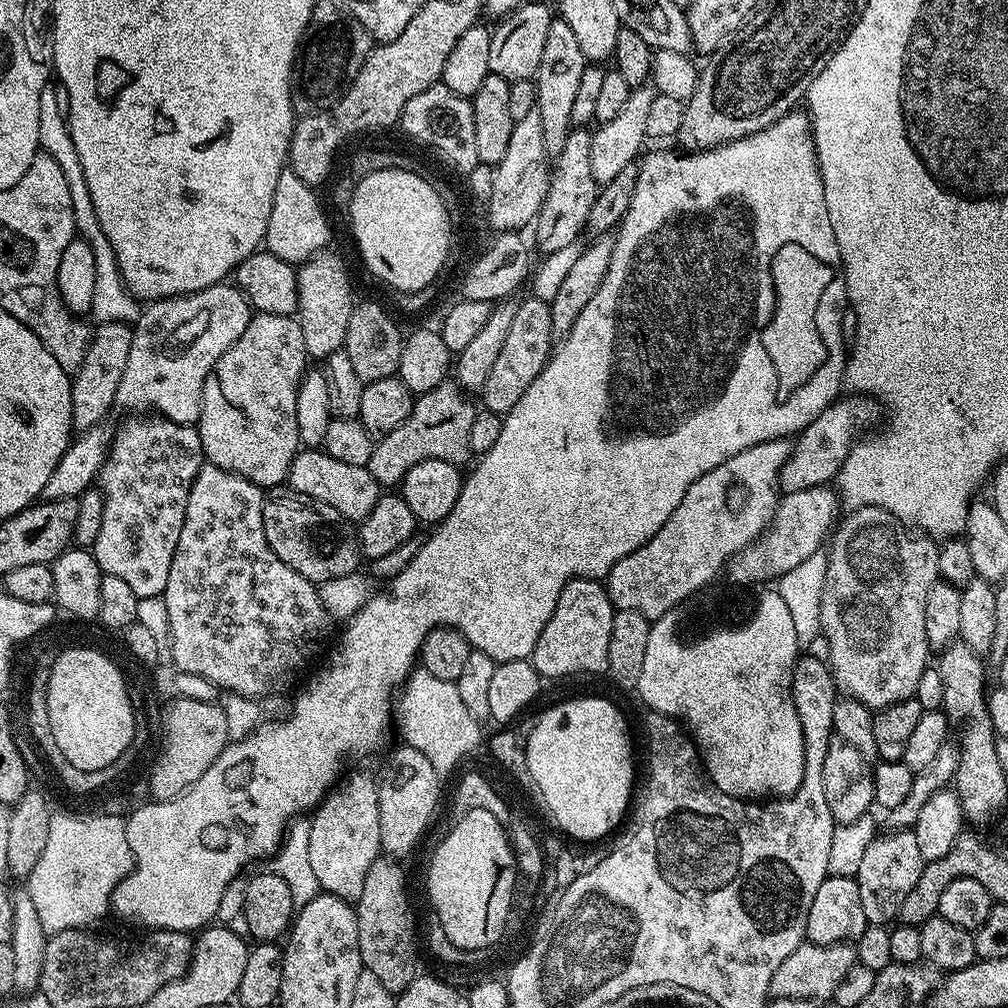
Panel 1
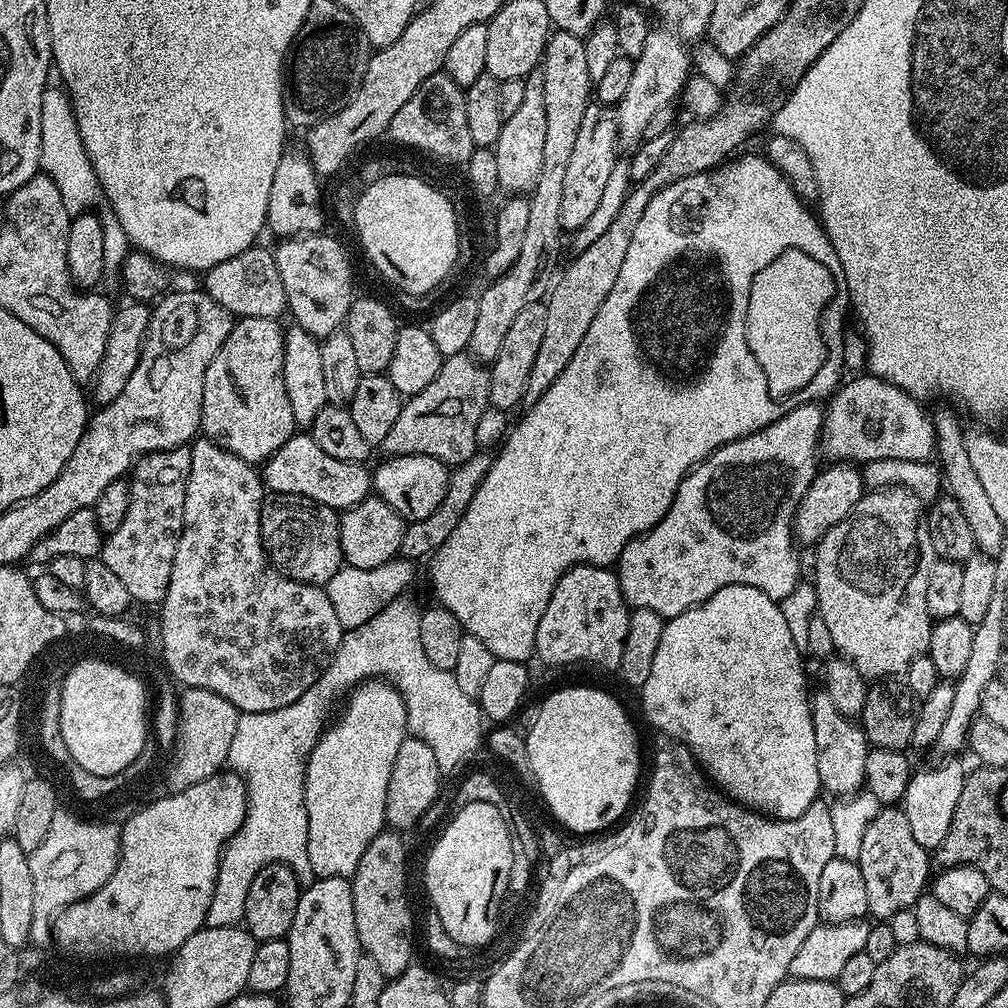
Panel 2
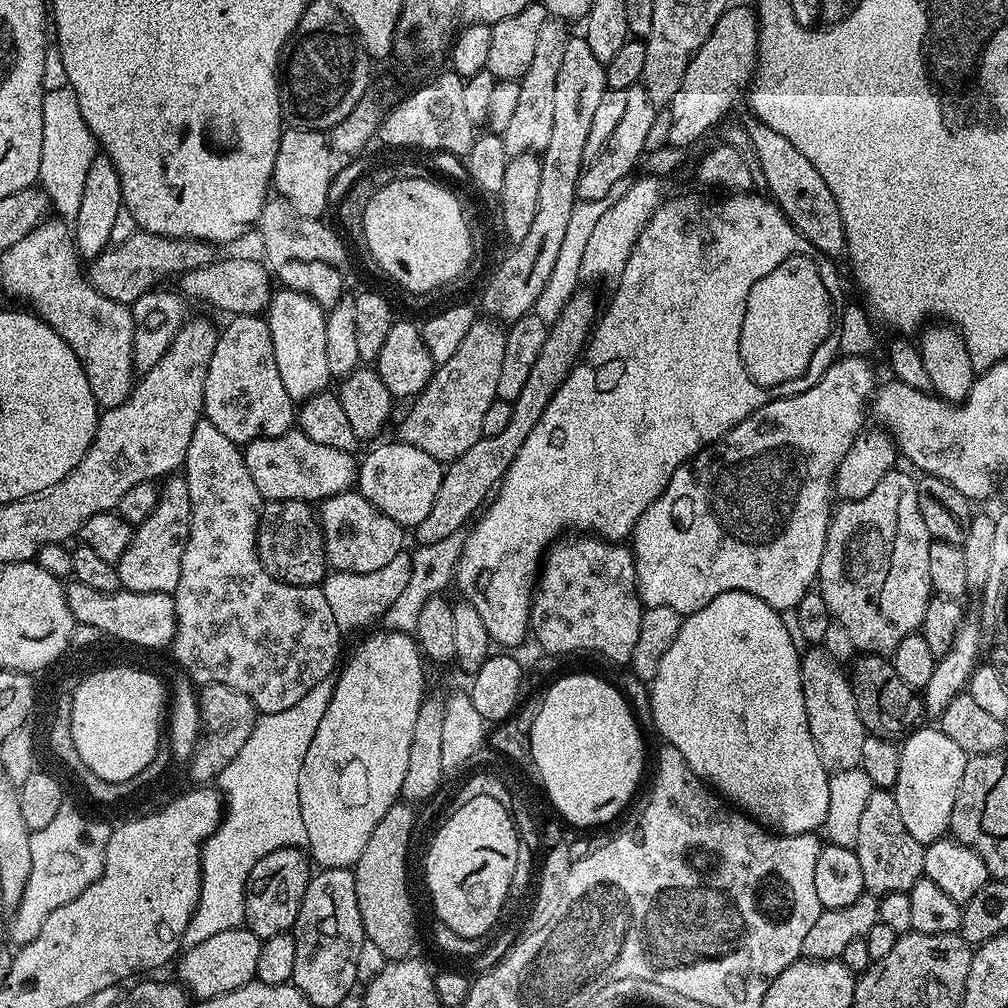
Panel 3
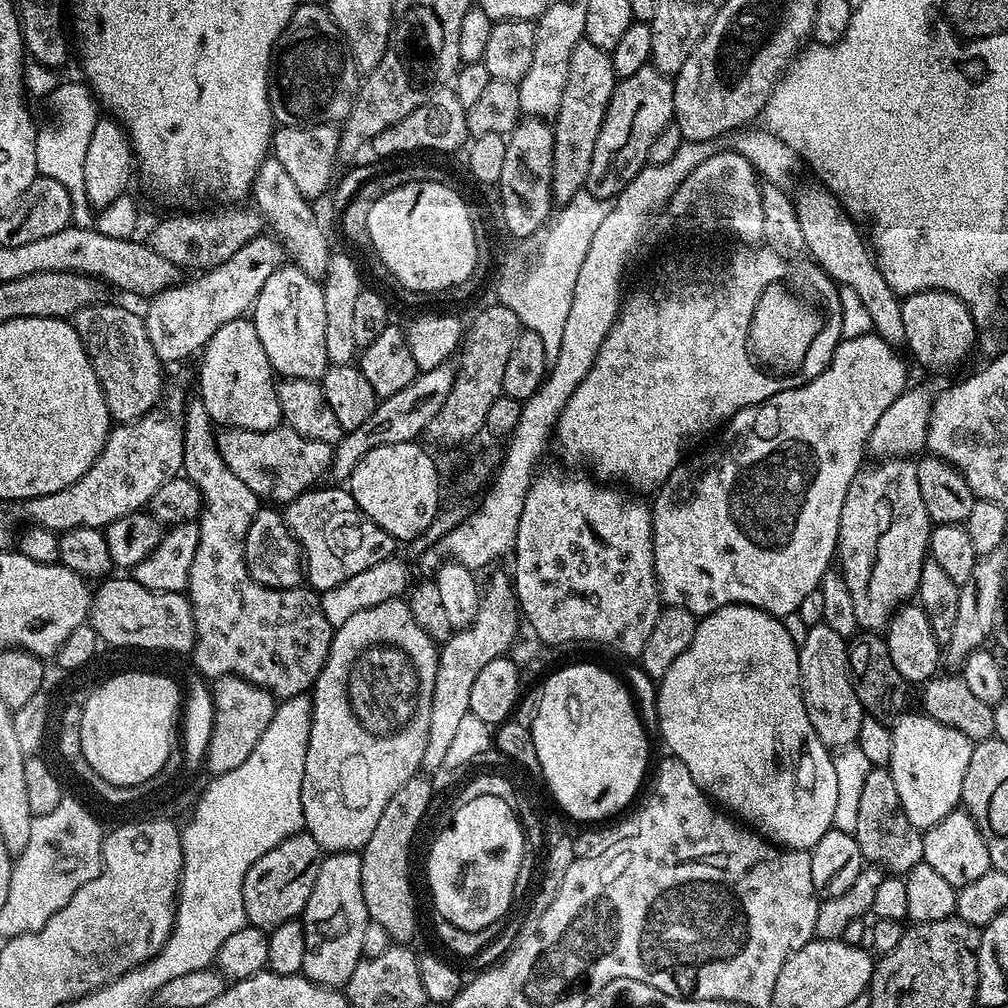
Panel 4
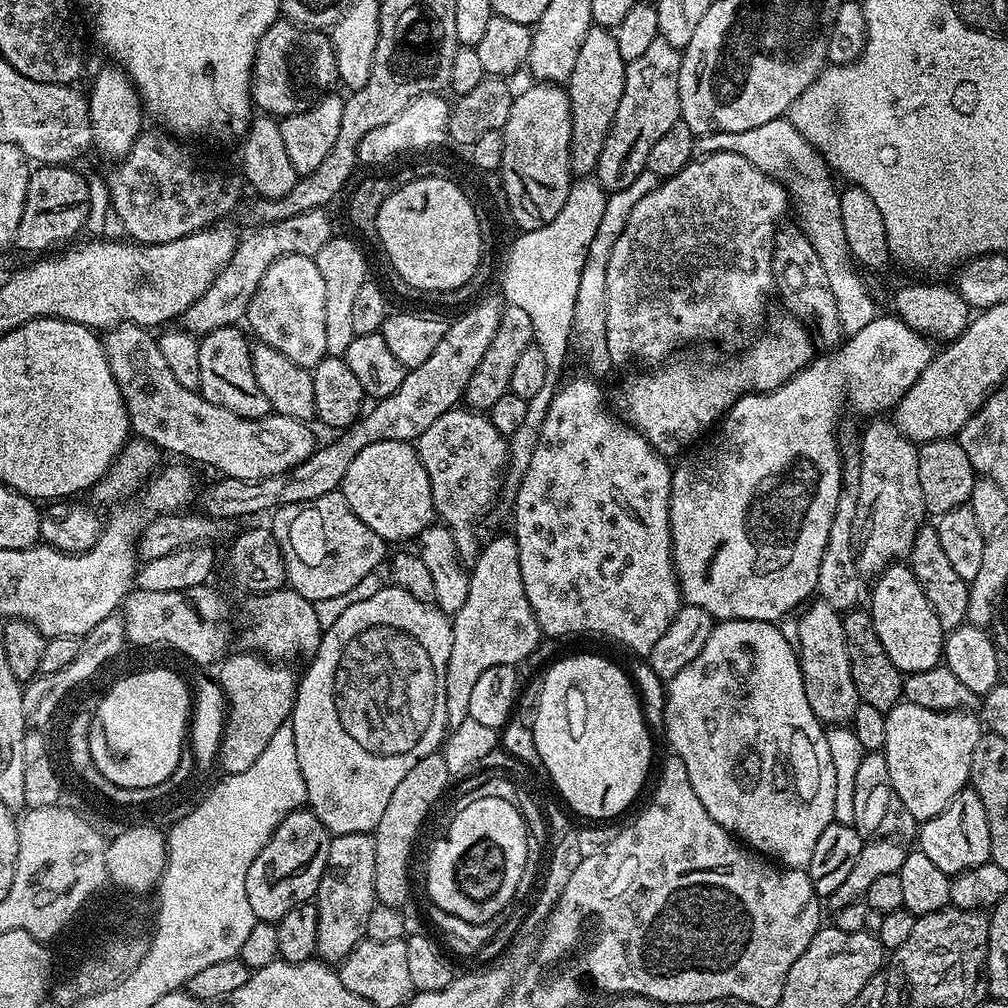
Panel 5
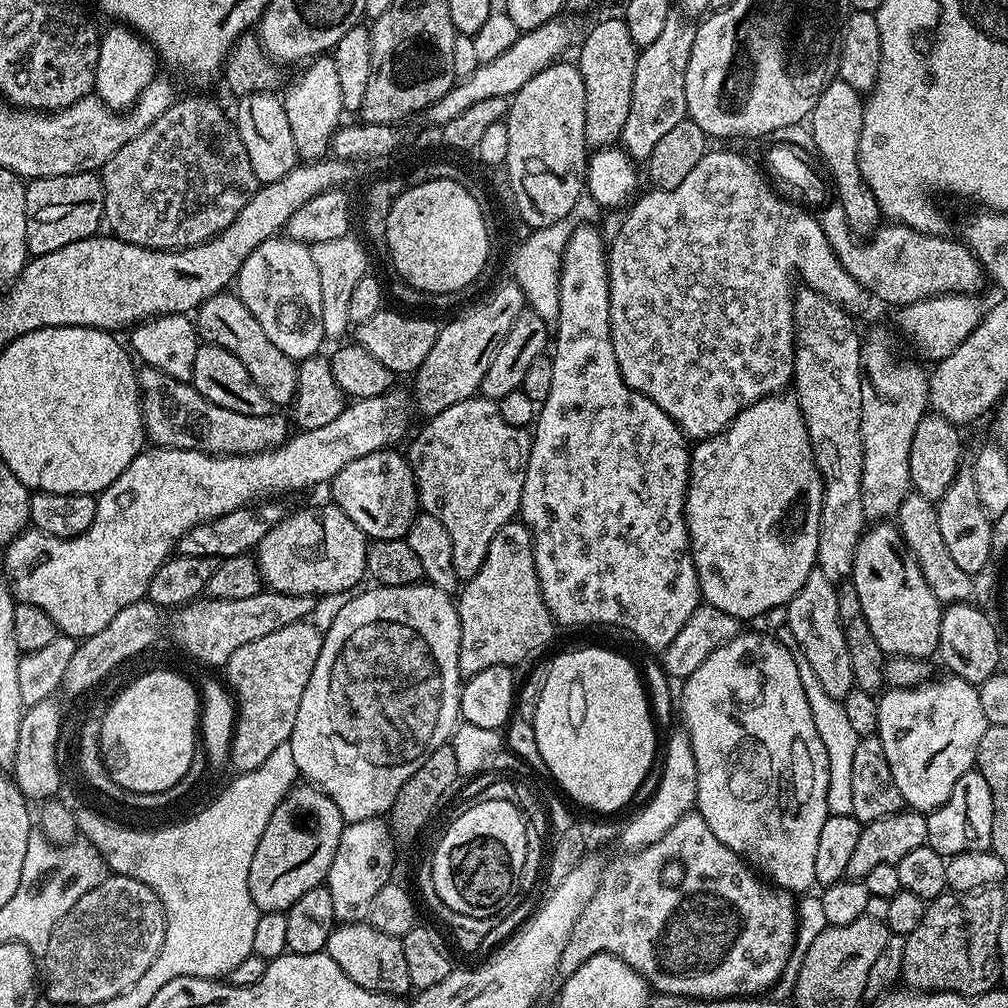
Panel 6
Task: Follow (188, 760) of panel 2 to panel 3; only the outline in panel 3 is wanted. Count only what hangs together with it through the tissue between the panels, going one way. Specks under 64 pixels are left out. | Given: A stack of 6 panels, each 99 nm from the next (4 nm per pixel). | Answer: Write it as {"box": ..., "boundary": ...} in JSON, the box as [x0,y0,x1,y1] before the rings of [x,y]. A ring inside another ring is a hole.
{"box":[186,684,258,786],"boundary":[[[221,684],[203,685],[198,692],[197,706],[200,711],[200,735],[186,770],[196,779],[193,781],[197,785],[204,786],[219,778],[222,770],[234,762],[246,738],[250,738],[250,730],[254,730],[258,713],[246,694]]]}

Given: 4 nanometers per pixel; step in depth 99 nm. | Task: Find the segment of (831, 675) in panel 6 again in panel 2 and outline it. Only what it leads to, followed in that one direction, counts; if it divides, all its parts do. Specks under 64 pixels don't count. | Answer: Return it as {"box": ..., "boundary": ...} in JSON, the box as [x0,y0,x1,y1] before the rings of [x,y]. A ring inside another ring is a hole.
{"box":[811,690,869,798],"boundary":[[[820,690],[811,697],[812,721],[814,722],[814,742],[818,748],[818,774],[820,786],[832,798],[847,798],[856,795],[864,788],[866,774],[866,754],[869,742],[863,728],[853,717],[843,716],[830,702],[828,693]]]}

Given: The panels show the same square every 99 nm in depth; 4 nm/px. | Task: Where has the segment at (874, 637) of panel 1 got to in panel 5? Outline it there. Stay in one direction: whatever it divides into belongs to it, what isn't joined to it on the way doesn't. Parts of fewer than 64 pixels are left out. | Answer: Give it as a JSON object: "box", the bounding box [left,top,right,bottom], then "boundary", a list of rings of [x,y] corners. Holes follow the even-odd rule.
{"box":[856,418,925,578],"boundary":[[[876,418],[859,437],[860,489],[856,511],[856,565],[861,576],[875,578],[889,564],[907,557],[914,534],[925,523],[922,486],[918,482],[917,445],[896,429],[888,418]]]}

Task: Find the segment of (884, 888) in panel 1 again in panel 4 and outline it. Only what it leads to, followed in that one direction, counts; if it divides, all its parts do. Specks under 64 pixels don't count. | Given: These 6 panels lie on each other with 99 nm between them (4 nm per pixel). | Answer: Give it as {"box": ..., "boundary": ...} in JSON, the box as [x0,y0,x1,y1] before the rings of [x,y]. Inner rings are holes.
{"box":[855,766,923,874],"boundary":[[[873,766],[866,774],[866,786],[862,786],[862,802],[858,805],[858,826],[855,833],[858,846],[869,865],[883,868],[888,874],[907,874],[923,861],[921,829],[912,825],[898,802],[898,789],[887,767]]]}

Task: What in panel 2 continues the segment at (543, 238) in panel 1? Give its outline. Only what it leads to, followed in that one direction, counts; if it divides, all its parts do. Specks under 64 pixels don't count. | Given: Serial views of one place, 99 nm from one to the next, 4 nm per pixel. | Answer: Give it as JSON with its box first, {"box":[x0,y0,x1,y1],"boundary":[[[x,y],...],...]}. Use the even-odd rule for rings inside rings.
{"box":[560,103,620,234],"boundary":[[[589,103],[586,114],[582,114],[582,126],[578,129],[570,163],[566,165],[566,182],[562,186],[560,227],[565,233],[571,234],[579,230],[598,207],[606,182],[610,179],[610,170],[614,170],[618,162],[616,148],[620,147],[615,111],[606,104]]]}

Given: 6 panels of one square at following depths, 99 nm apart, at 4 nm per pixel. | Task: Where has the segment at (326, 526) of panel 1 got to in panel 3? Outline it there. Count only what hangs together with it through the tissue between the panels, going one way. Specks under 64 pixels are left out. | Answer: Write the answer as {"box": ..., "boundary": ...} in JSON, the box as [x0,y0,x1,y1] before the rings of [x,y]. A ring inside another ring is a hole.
{"box":[256,500,328,588],"boundary":[[[270,500],[260,509],[260,521],[256,527],[256,553],[262,566],[276,580],[310,588],[319,585],[326,575],[328,559],[324,556],[324,535],[313,505],[306,500]]]}

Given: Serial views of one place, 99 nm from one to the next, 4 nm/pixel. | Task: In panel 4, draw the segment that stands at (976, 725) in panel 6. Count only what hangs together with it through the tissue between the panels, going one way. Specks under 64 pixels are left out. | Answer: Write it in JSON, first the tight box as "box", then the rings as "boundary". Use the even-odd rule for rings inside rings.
{"box":[886,714,973,830],"boundary":[[[904,714],[891,725],[894,750],[886,765],[898,789],[898,802],[906,810],[906,818],[914,827],[927,830],[933,828],[946,814],[950,814],[961,803],[962,778],[966,778],[966,766],[970,766],[973,741],[942,722],[923,714]]]}

